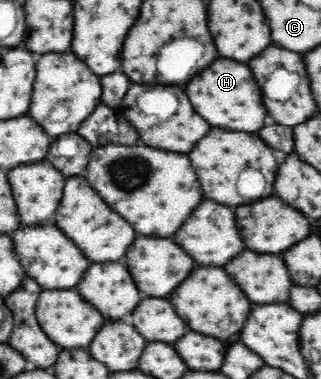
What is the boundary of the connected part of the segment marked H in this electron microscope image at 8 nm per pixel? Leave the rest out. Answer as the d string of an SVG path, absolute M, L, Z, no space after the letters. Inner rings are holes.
M230 58L216 60L214 64L210 64L210 68L206 68L202 74L188 82L188 96L194 108L198 108L198 114L202 114L202 118L206 118L212 126L236 132L256 132L264 128L268 110L262 102L262 90L254 80L250 66L242 62Z

